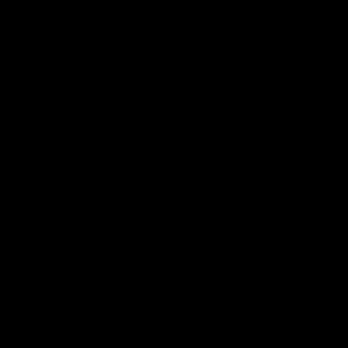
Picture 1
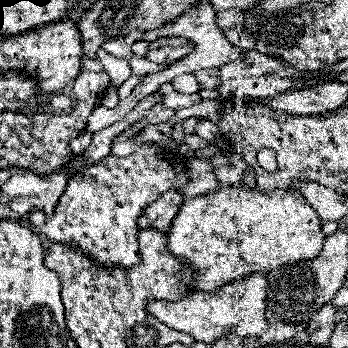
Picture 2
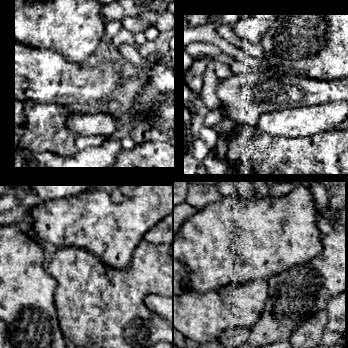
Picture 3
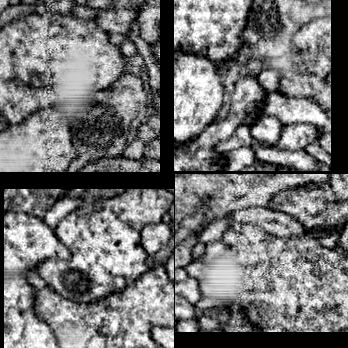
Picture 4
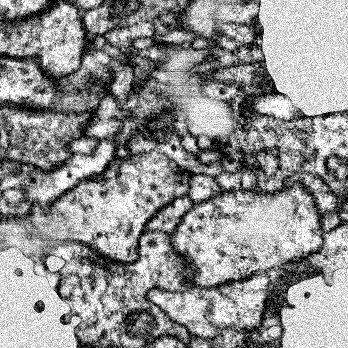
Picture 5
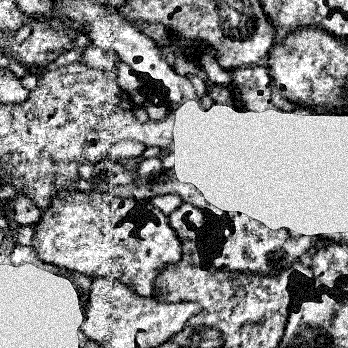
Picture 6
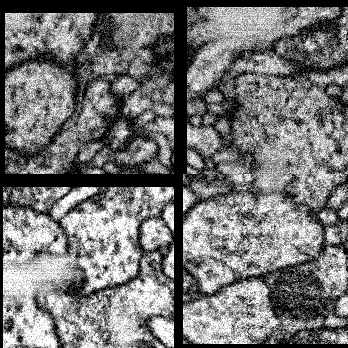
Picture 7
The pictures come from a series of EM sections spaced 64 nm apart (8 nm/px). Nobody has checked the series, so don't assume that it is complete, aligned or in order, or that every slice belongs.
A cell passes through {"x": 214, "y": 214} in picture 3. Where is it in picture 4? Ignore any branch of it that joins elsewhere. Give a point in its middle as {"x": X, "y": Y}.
{"x": 38, "y": 63}

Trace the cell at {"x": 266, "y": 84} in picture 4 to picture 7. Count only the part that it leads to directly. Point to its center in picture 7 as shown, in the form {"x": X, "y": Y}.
{"x": 123, "y": 86}

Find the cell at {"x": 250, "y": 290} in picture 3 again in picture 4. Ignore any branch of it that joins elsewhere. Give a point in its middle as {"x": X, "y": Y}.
{"x": 35, "y": 154}

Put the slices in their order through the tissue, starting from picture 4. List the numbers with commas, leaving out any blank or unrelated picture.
4, 7, 6, 2, 5, 3

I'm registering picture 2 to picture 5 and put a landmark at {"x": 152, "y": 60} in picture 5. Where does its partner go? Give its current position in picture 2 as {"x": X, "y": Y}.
{"x": 147, "y": 61}

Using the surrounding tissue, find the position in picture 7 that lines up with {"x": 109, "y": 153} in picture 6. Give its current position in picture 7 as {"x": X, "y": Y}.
{"x": 251, "y": 164}

